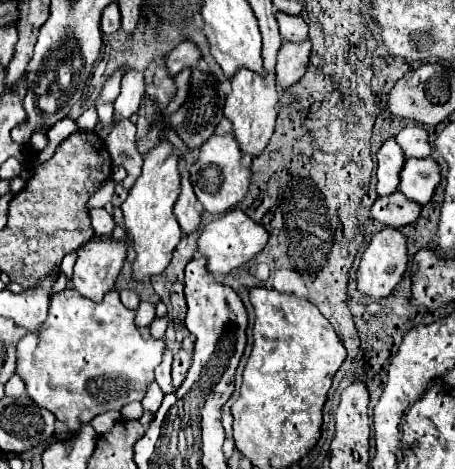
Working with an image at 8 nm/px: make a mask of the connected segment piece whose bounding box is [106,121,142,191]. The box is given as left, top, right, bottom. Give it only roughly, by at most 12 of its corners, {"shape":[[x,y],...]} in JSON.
{"shape":[[122,121],[110,131],[108,153],[122,165],[128,191],[142,173],[136,153],[136,125]]}

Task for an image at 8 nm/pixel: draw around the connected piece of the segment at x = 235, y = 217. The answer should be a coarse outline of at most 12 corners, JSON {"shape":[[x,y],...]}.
{"shape":[[242,209],[208,223],[198,249],[222,275],[254,259],[268,231]]}

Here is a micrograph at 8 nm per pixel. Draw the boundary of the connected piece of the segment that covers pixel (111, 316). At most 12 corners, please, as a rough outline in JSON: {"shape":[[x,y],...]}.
{"shape":[[72,289],[18,343],[32,401],[72,433],[142,401],[166,341],[118,291]]}

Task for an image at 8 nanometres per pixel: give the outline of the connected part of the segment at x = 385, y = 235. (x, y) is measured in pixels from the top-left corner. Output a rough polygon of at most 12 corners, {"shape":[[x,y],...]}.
{"shape":[[384,227],[358,267],[358,289],[386,297],[408,267],[408,239]]}

